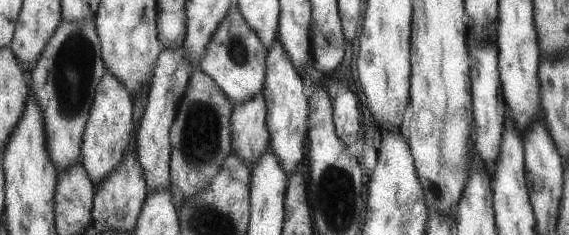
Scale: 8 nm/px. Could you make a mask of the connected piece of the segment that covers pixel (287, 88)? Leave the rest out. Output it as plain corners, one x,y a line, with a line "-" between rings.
278,39
272,42
270,50
265,57
265,77
262,88
264,106
266,106
266,128
269,132
269,145
276,162
280,162
286,176
294,174
297,165
304,156
304,140
307,135
306,119
309,108
307,106
306,84
294,70
292,62
286,58
284,48

